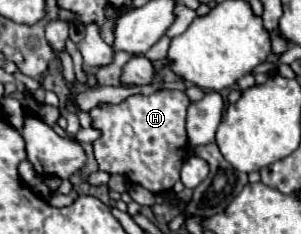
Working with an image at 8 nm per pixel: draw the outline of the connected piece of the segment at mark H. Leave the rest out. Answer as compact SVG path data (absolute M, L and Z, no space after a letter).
M160 90L156 94L144 96L134 94L128 96L120 104L98 104L88 114L92 118L92 128L98 128L102 134L98 140L92 142L94 158L98 162L98 170L108 174L120 174L130 184L138 184L152 194L164 194L172 190L172 186L180 180L180 166L188 152L188 136L186 136L186 108L190 106L188 96L180 90Z

